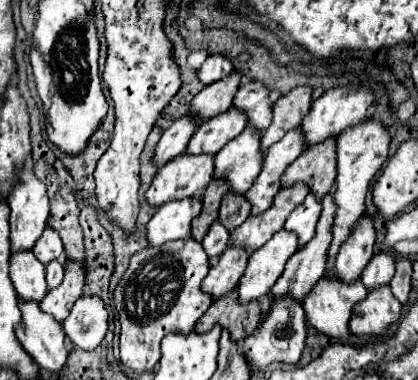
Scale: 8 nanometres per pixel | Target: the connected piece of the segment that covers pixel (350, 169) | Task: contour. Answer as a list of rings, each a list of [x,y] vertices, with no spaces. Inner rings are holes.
[[[366,118],[360,126],[352,126],[352,130],[344,130],[344,134],[340,134],[340,138],[336,140],[336,148],[338,148],[338,176],[336,176],[336,192],[334,192],[336,218],[334,218],[334,228],[332,228],[334,240],[330,244],[330,252],[328,252],[326,276],[334,274],[332,262],[338,254],[338,248],[348,238],[352,224],[364,212],[364,196],[368,192],[370,180],[374,178],[374,174],[382,168],[382,164],[388,158],[388,146],[390,146],[390,132],[376,118]]]

